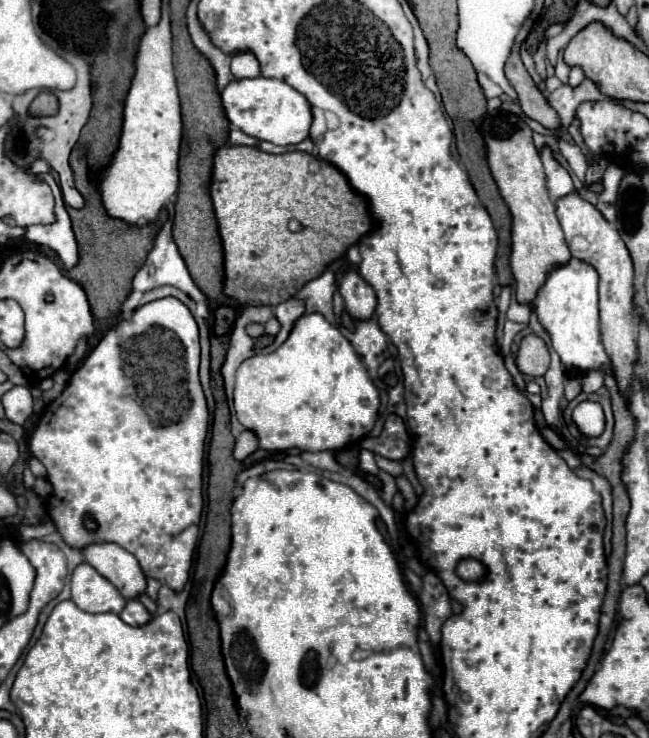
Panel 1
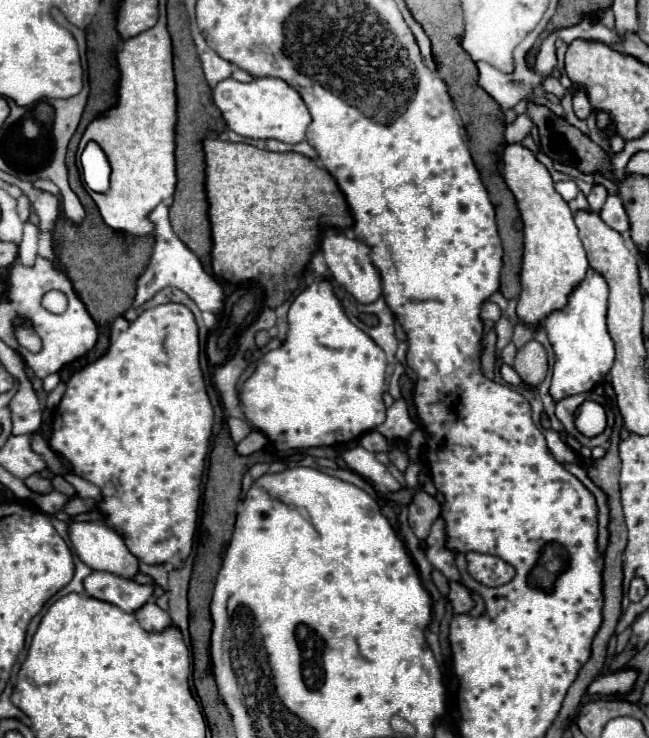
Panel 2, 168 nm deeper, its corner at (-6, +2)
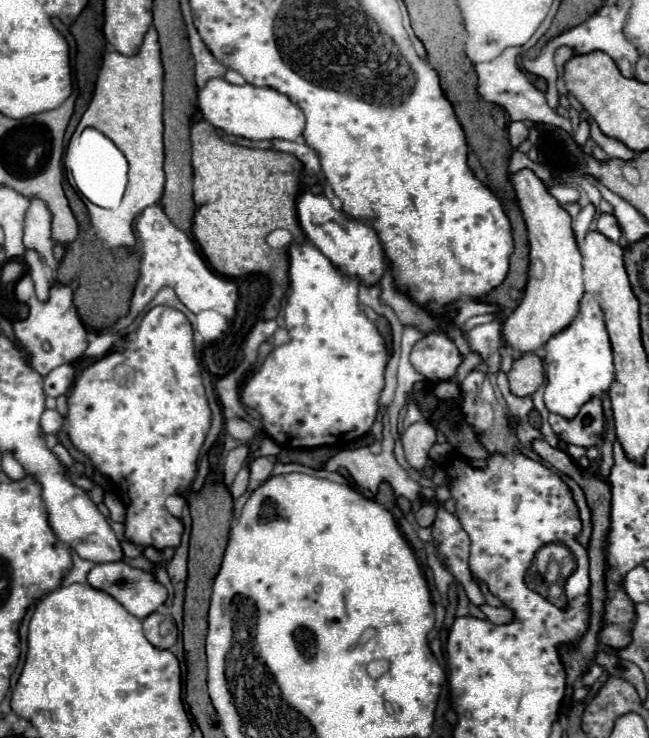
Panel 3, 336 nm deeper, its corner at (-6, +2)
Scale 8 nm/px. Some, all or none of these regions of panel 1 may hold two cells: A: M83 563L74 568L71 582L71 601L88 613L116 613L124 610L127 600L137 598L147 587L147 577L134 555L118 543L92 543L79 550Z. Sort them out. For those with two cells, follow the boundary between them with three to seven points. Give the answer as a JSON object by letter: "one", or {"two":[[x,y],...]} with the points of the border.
{"A":{"two":[[83,562],[87,562],[105,576],[127,599]]}}

